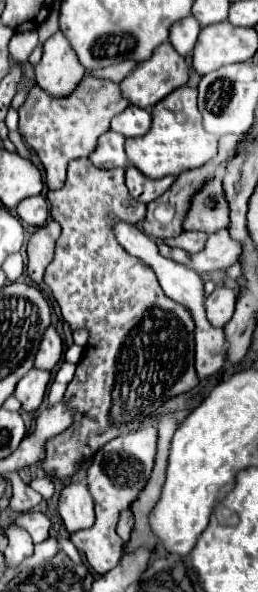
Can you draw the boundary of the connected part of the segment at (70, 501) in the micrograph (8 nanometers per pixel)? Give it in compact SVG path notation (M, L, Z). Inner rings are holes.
M80 481L64 487L58 511L68 533L76 533L94 525L94 501L86 485Z

